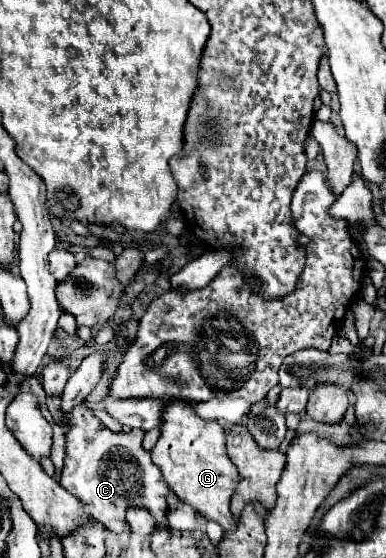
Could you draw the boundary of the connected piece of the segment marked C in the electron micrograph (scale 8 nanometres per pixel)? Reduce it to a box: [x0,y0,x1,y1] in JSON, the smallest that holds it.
[61,401,169,537]

